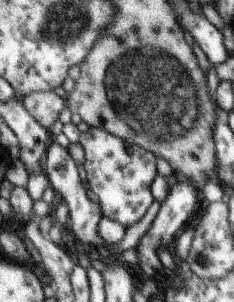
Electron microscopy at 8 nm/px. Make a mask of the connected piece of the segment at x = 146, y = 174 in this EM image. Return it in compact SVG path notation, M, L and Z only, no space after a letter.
M90 128L87 133L81 133L80 143L87 156L84 166L88 183L99 196L104 215L128 228L142 222L157 203L152 189L159 177L157 155L103 128Z

